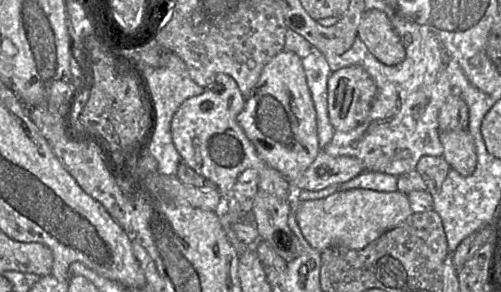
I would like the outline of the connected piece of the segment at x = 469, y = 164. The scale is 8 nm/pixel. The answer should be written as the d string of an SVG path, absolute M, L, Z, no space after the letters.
M467 129L440 133L443 144L443 158L462 176L471 175L477 164L475 143Z

